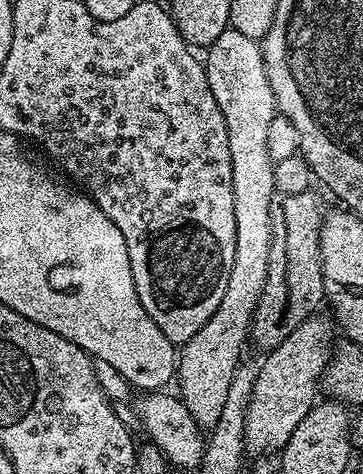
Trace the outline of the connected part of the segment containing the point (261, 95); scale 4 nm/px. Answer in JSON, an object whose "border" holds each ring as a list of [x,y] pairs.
{"border":[[[227,27],[208,46],[207,53],[210,54],[204,57],[204,64],[208,87],[212,87],[212,95],[216,95],[228,127],[236,207],[236,255],[220,307],[216,307],[212,319],[181,346],[176,361],[176,386],[192,419],[196,419],[203,430],[210,431],[216,419],[220,419],[220,411],[224,411],[228,387],[232,387],[232,375],[243,360],[242,348],[248,345],[250,324],[264,291],[264,279],[268,277],[268,251],[272,245],[270,205],[276,200],[274,162],[268,155],[268,123],[272,123],[276,110],[272,87],[264,71],[262,47],[255,38]]]}

